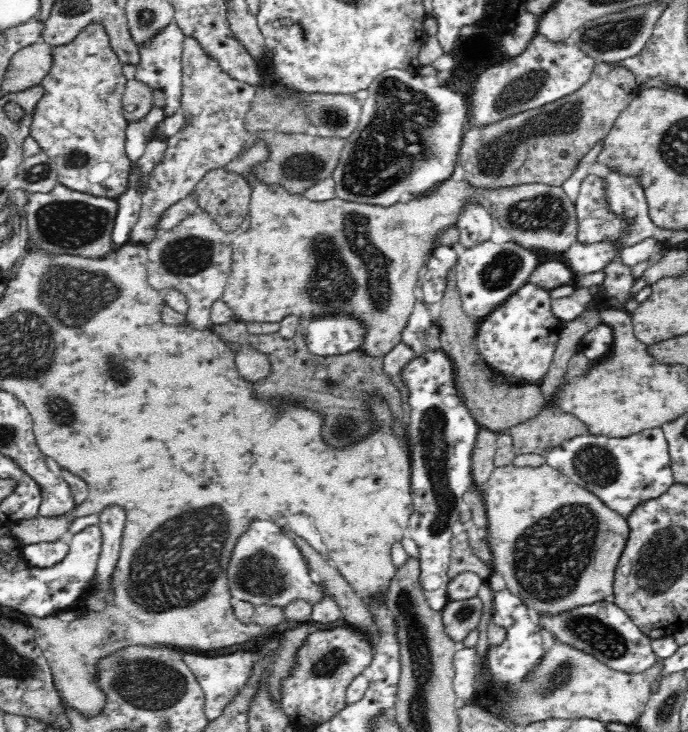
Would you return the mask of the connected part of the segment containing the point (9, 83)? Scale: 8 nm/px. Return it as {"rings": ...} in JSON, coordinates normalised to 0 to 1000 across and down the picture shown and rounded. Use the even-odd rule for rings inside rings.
{"rings":[[[47,60],[32,66],[17,77],[15,93],[3,115],[3,128],[32,126],[55,117],[73,98],[77,87],[77,63],[68,60]]]}

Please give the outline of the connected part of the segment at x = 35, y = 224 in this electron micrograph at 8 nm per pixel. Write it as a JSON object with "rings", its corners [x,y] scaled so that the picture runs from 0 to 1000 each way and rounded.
{"rings":[[[87,250],[70,262],[45,264],[41,279],[35,281],[38,295],[32,303],[39,325],[35,346],[17,361],[9,381],[19,383],[23,380],[38,343],[64,343],[64,346],[78,350],[153,352],[170,340],[161,322],[169,288],[170,276],[167,273],[105,261]]]}

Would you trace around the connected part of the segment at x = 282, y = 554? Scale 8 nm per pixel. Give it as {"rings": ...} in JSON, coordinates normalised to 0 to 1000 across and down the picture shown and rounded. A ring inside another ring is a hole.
{"rings":[[[394,710],[369,712],[363,716],[355,738],[343,743],[334,768],[334,803],[347,821],[376,825],[419,825],[432,817],[448,818],[451,824],[467,816],[467,801],[453,781],[446,780],[442,758],[424,736],[410,731],[407,719]]]}

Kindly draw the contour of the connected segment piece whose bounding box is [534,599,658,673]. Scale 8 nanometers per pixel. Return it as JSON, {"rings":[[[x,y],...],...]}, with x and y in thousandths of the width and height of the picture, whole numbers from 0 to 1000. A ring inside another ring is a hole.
{"rings":[[[881,818],[860,821],[860,825],[837,827],[810,837],[788,835],[776,840],[781,855],[799,863],[810,877],[860,895],[890,915],[936,918],[956,900],[946,887],[946,873],[933,866],[907,832]]]}

